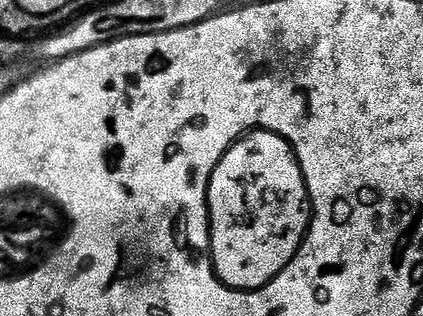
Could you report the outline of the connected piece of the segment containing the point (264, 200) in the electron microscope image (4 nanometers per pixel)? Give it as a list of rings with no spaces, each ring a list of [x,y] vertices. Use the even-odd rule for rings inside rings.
[[[259,130],[249,132],[248,135],[240,137],[228,149],[226,155],[218,162],[216,169],[212,171],[212,177],[208,183],[208,246],[212,258],[212,269],[227,288],[234,288],[237,292],[253,292],[255,288],[264,288],[296,257],[296,251],[299,250],[301,242],[304,241],[304,235],[308,232],[309,219],[308,191],[306,190],[304,175],[294,150],[282,137],[273,132],[262,132]]]

